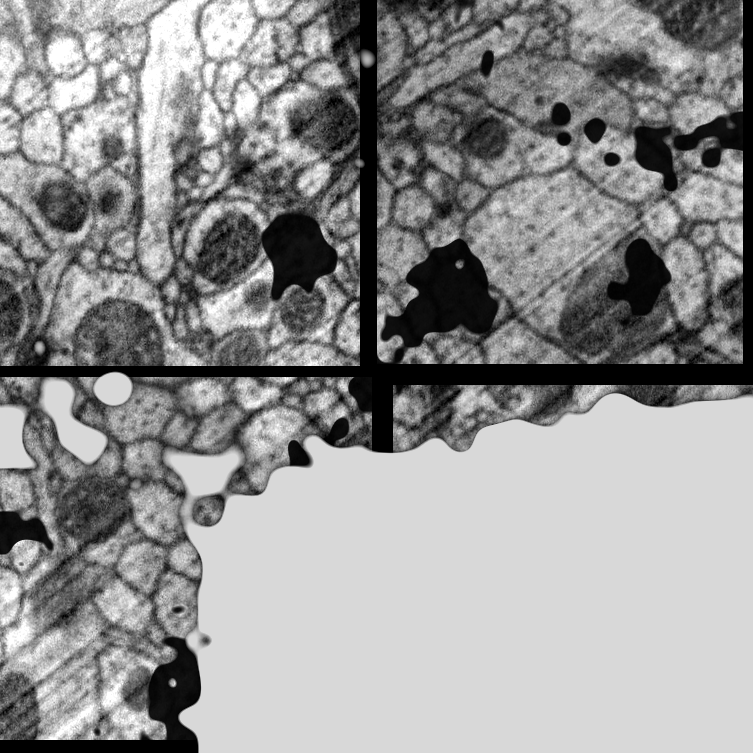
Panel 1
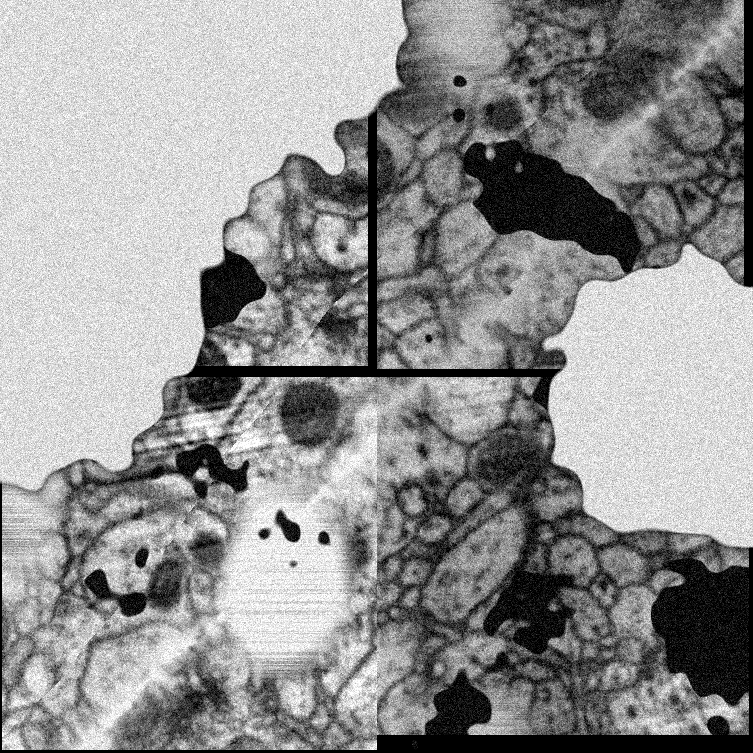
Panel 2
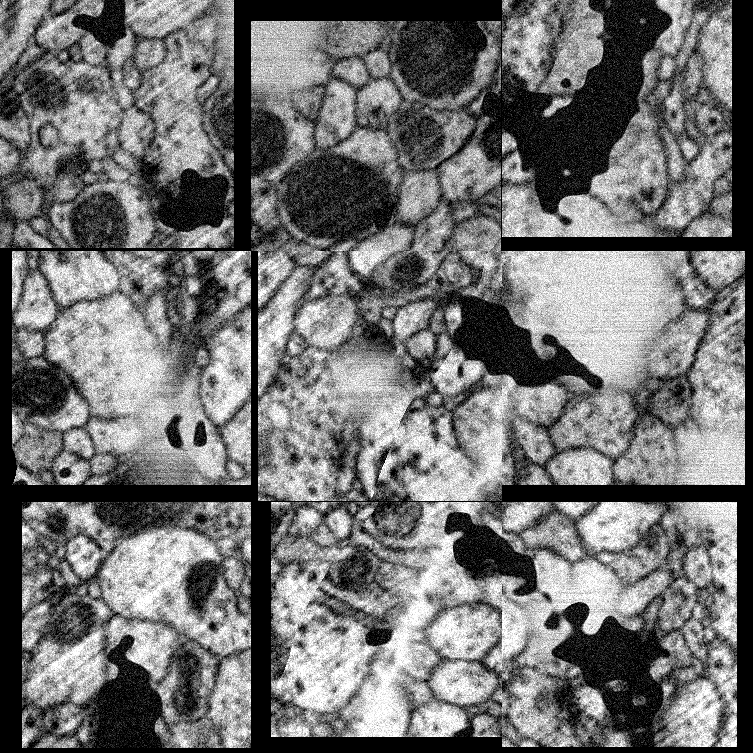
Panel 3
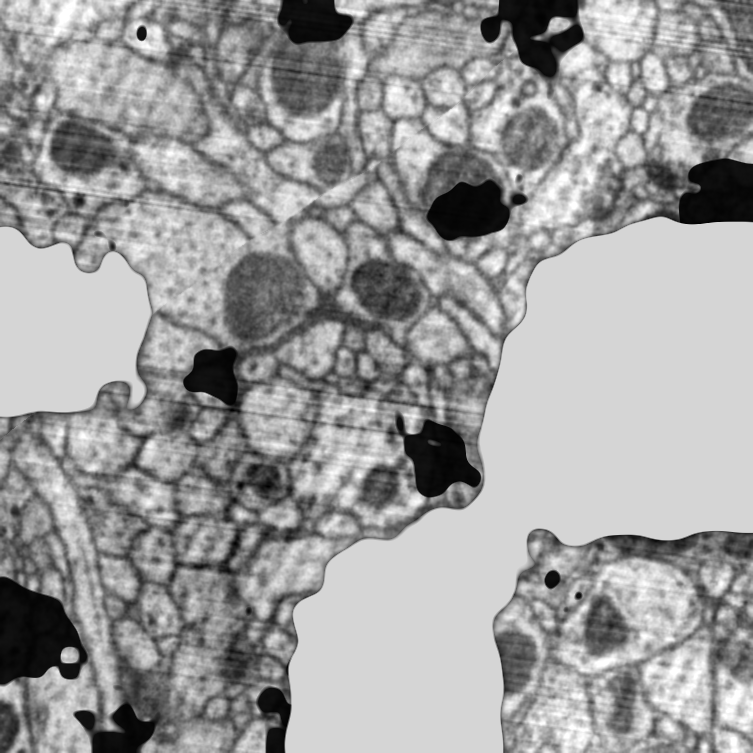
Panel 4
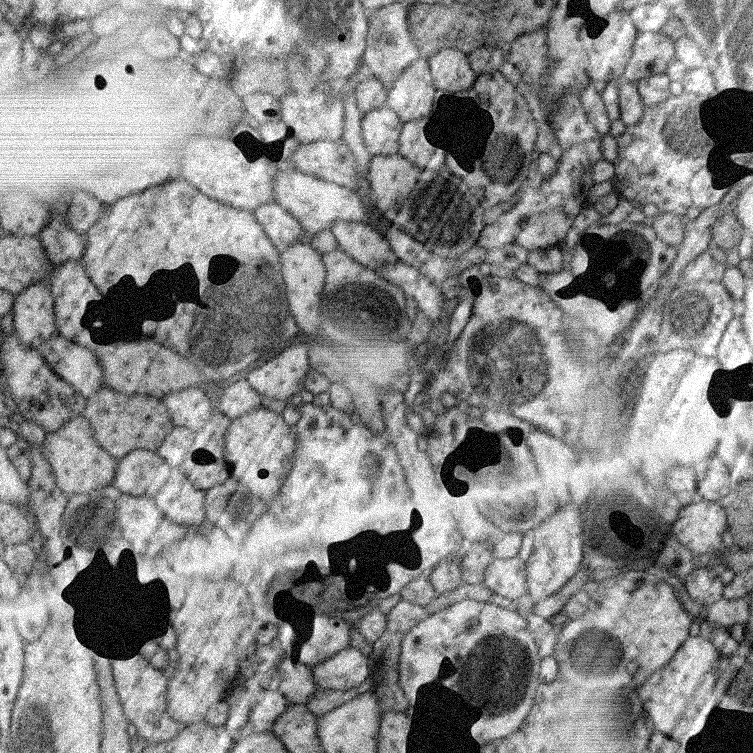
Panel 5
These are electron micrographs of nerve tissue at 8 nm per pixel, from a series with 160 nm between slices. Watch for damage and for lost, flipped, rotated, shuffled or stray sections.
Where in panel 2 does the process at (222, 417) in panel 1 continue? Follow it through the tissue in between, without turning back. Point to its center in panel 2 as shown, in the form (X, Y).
(564, 497)

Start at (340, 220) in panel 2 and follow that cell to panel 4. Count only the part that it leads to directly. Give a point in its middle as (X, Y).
(446, 275)

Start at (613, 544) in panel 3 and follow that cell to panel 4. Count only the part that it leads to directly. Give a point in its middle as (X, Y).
(156, 501)

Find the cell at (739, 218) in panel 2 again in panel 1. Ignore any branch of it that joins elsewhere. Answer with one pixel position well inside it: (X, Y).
(397, 255)

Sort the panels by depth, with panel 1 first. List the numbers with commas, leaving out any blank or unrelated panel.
1, 5, 4, 3, 2

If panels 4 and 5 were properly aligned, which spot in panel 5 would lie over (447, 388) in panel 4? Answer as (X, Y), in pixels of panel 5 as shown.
(420, 404)

